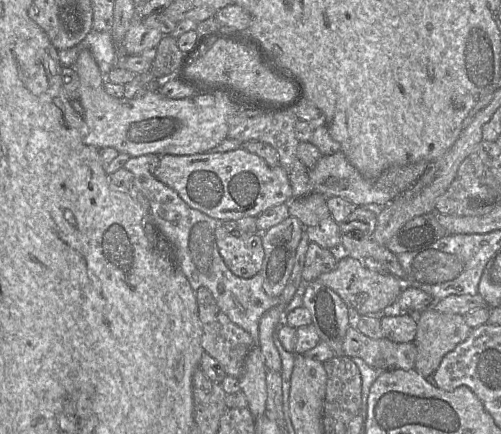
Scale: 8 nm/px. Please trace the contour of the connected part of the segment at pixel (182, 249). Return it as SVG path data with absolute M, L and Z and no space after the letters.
M142 155L130 157L123 166L134 175L133 187L143 193L150 201L153 221L157 229L167 239L174 251L174 258L182 273L190 283L191 288L196 292L199 288L207 288L218 307L226 314L229 319L237 326L244 329L252 337L254 344L258 345L259 340L259 322L261 317L271 307L278 302L278 297L270 297L263 290L263 279L258 273L252 278L244 279L234 275L225 265L215 238L215 230L221 221L207 216L206 214L189 207L172 188L157 180L148 170L149 161L152 157L161 157L163 155Z

